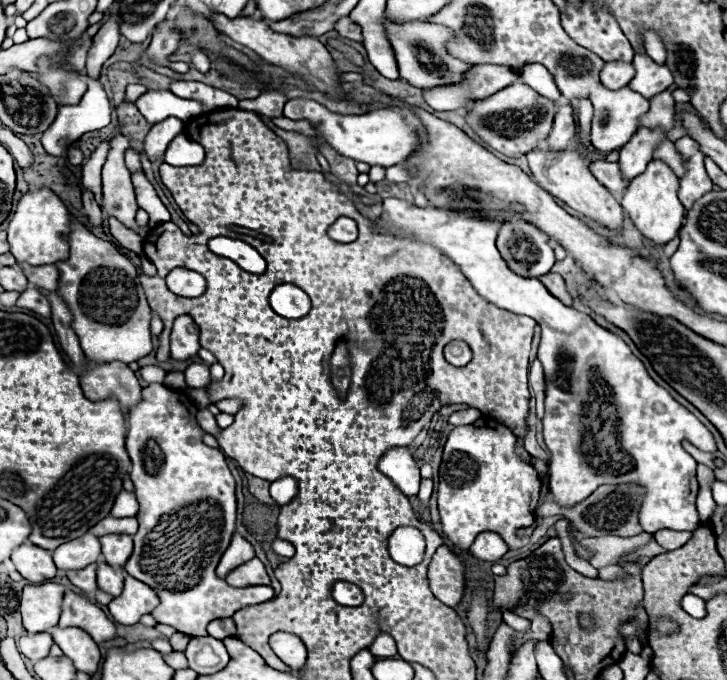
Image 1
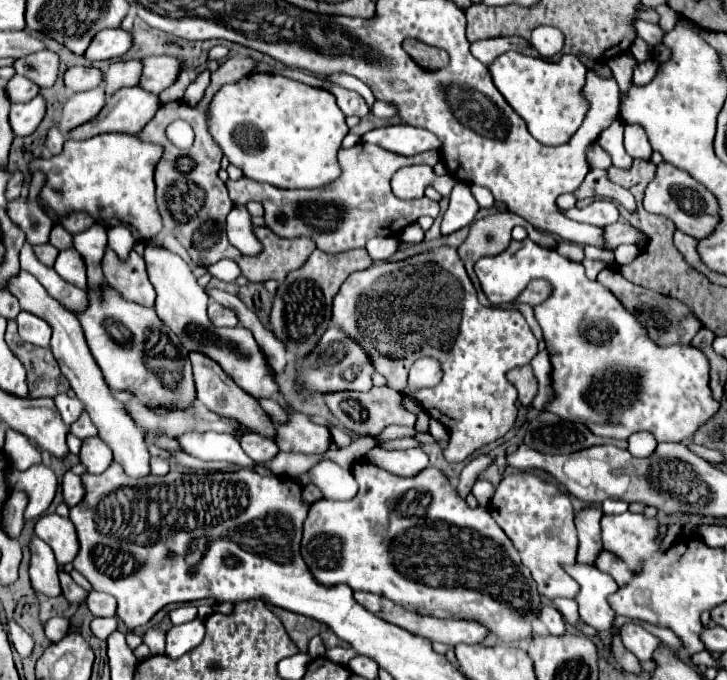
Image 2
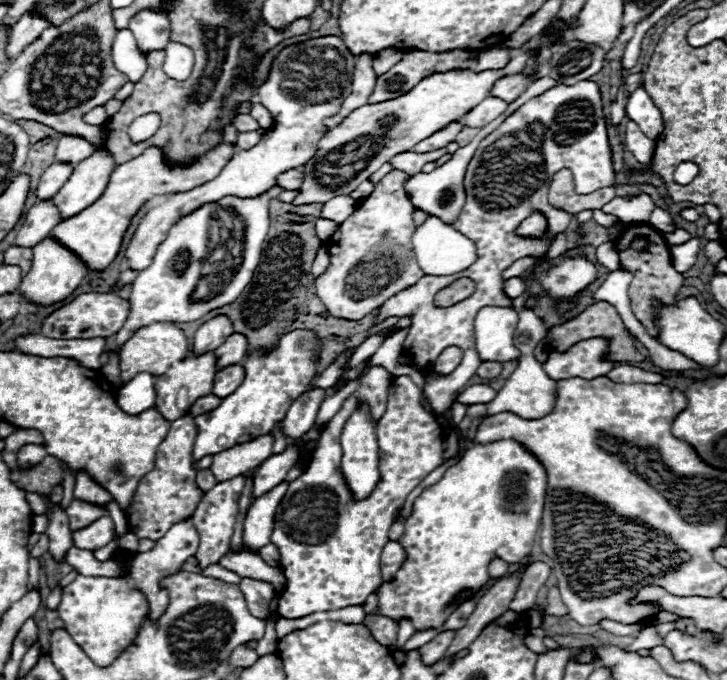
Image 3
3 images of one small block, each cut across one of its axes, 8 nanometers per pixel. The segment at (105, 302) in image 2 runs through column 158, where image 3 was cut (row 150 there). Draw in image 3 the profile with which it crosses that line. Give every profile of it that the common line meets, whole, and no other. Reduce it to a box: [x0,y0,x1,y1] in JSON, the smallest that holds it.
[292,44,536,204]

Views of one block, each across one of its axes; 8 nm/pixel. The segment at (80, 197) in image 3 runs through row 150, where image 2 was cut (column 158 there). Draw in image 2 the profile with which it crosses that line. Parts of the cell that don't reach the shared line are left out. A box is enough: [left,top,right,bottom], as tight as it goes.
[70,86,160,140]

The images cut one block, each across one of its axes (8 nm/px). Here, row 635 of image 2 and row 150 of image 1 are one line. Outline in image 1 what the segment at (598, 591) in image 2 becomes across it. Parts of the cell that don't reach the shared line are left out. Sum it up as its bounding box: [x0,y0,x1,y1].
[590,84,650,152]

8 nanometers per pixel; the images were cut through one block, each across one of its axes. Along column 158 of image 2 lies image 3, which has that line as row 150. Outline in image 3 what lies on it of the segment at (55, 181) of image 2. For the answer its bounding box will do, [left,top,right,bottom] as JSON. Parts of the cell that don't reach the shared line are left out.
[50,144,234,272]

